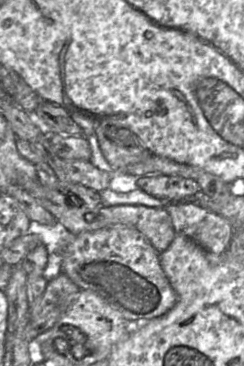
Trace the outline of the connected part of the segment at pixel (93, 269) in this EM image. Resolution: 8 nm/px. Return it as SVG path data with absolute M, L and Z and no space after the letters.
M123 224L75 235L62 252L61 269L81 290L96 293L126 320L158 318L177 301L161 268L160 253L141 232Z

